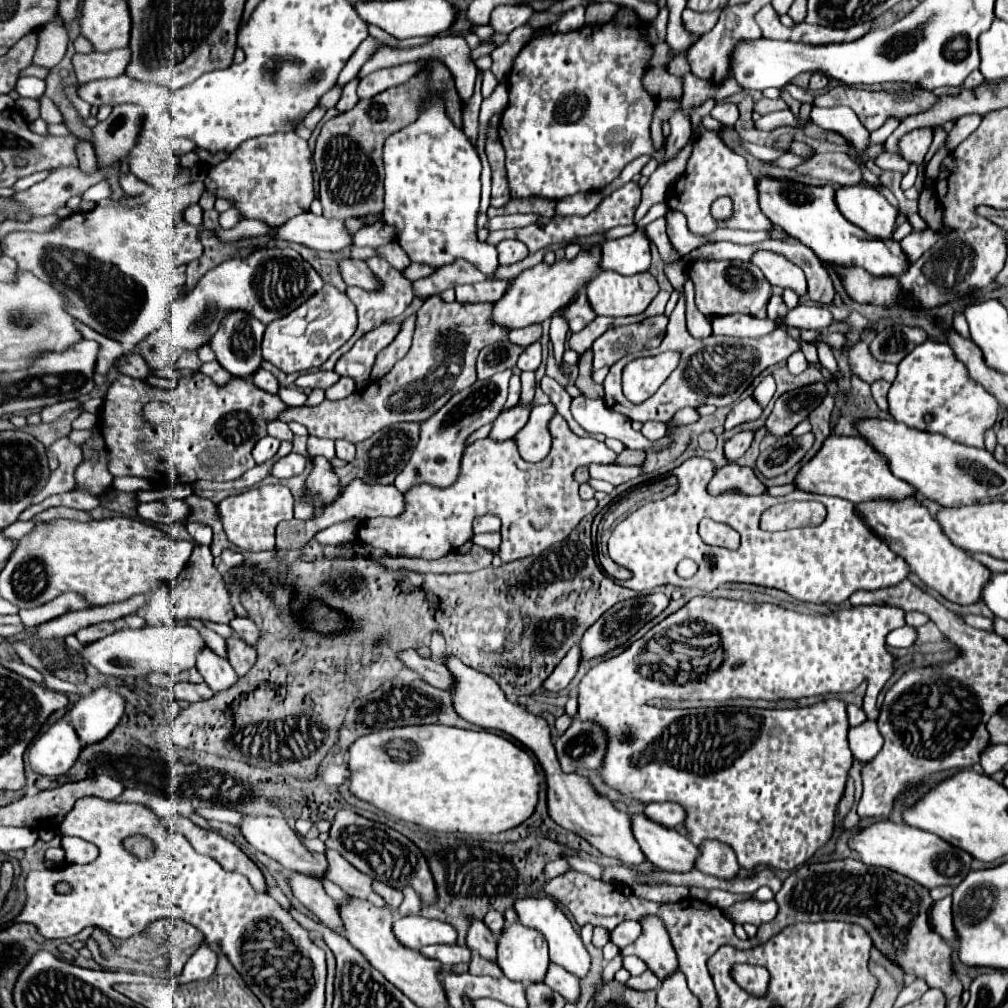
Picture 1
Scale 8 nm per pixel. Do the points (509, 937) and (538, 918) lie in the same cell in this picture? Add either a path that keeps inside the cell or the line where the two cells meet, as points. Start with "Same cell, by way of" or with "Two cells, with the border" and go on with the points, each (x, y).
Two cells, with the border (518, 921), (524, 924), (524, 926), (531, 926), (533, 929), (539, 930), (544, 935), (545, 941), (548, 943), (549, 946), (549, 961)

